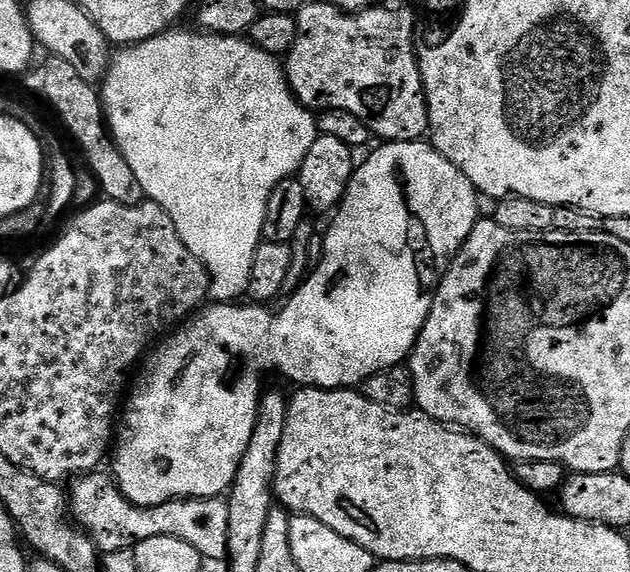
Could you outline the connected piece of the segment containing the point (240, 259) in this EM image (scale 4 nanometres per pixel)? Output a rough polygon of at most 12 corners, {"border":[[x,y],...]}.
{"border":[[168,31],[101,85],[111,139],[211,276],[249,287],[321,136],[284,62]]}

